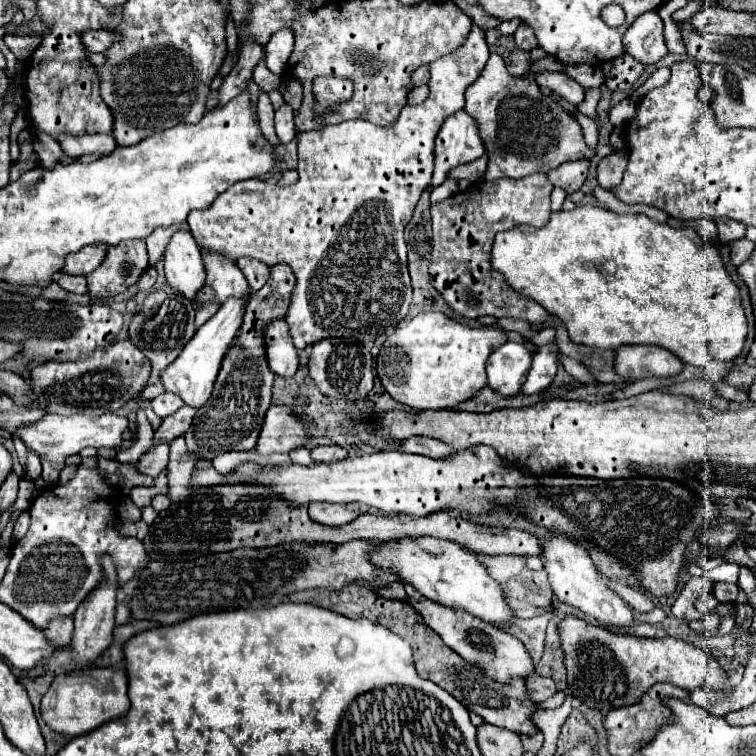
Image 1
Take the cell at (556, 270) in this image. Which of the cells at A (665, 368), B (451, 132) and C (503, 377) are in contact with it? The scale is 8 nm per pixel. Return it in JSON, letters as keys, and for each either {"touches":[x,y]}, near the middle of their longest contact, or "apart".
{"A":{"touches":[656,346]},"B":"apart","C":"apart"}

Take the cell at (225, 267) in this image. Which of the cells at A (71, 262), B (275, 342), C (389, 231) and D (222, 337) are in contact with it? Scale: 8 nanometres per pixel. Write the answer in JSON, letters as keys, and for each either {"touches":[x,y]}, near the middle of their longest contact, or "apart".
{"A":"apart","B":"apart","C":{"touches":[220,254]},"D":{"touches":[233,297]}}

